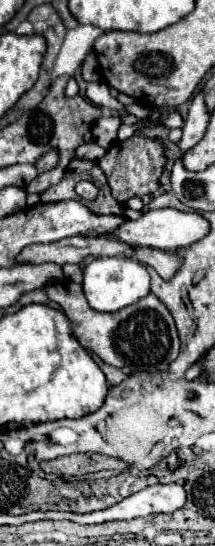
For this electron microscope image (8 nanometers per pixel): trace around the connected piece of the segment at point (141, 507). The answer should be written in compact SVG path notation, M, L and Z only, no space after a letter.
M156 484L124 498L122 502L88 514L44 512L44 520L72 520L78 524L102 524L108 520L130 520L148 514L170 514L186 504L186 490L180 484Z

